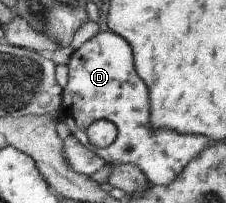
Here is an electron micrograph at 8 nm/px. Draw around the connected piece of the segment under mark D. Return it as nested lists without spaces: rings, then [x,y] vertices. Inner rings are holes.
[[[107,30],[98,32],[73,54],[67,63],[67,83],[63,88],[61,105],[58,109],[58,119],[67,125],[70,135],[74,136],[78,143],[88,148],[92,153],[98,155],[110,166],[121,166],[132,164],[143,171],[149,185],[166,185],[170,183],[182,168],[189,162],[190,158],[197,156],[208,143],[202,135],[179,134],[177,131],[169,130],[167,127],[151,126],[149,122],[149,97],[145,83],[134,71],[133,59],[129,43],[116,35],[113,31]],[[98,119],[110,121],[116,127],[115,139],[107,147],[97,148],[88,142],[86,138],[86,127]]]

